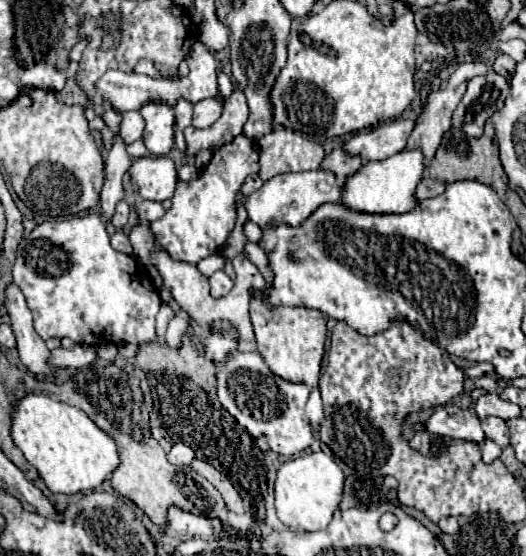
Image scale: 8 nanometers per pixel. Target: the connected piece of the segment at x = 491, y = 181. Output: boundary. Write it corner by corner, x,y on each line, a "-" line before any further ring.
491,120
487,122
485,126
485,132
483,136
477,140
477,138
465,138
457,144
457,130
451,128
443,134
443,140
441,140
441,146
435,154
435,158
429,162
429,176
433,180
441,180
445,184
451,184
451,182
459,182
459,180
477,180
481,184
487,184
491,186
497,196
507,202
507,190
509,190
509,184
507,184
507,176
503,172
503,166
499,162
499,148
497,148
497,142
495,142
495,130
493,130
493,124

